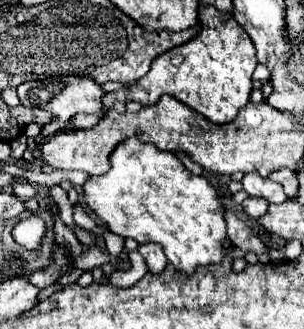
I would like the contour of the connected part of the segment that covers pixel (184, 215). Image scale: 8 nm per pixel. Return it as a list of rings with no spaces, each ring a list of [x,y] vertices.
[[[126,138],[110,156],[110,170],[102,176],[90,176],[84,184],[86,206],[114,232],[124,238],[134,238],[138,244],[156,242],[162,244],[164,254],[176,270],[194,274],[198,266],[222,262],[222,240],[226,240],[226,222],[222,214],[222,200],[216,188],[204,178],[190,174],[176,154],[166,154],[154,146],[138,140]]]

